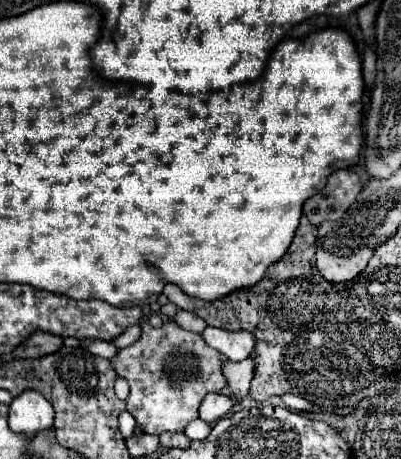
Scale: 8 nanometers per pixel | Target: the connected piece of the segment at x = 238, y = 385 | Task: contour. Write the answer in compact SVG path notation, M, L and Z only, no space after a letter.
M247 358L243 362L225 360L223 374L225 374L227 386L231 390L231 398L235 402L241 402L249 394L249 384L253 380L253 370L255 370L255 364L253 364L251 358Z

